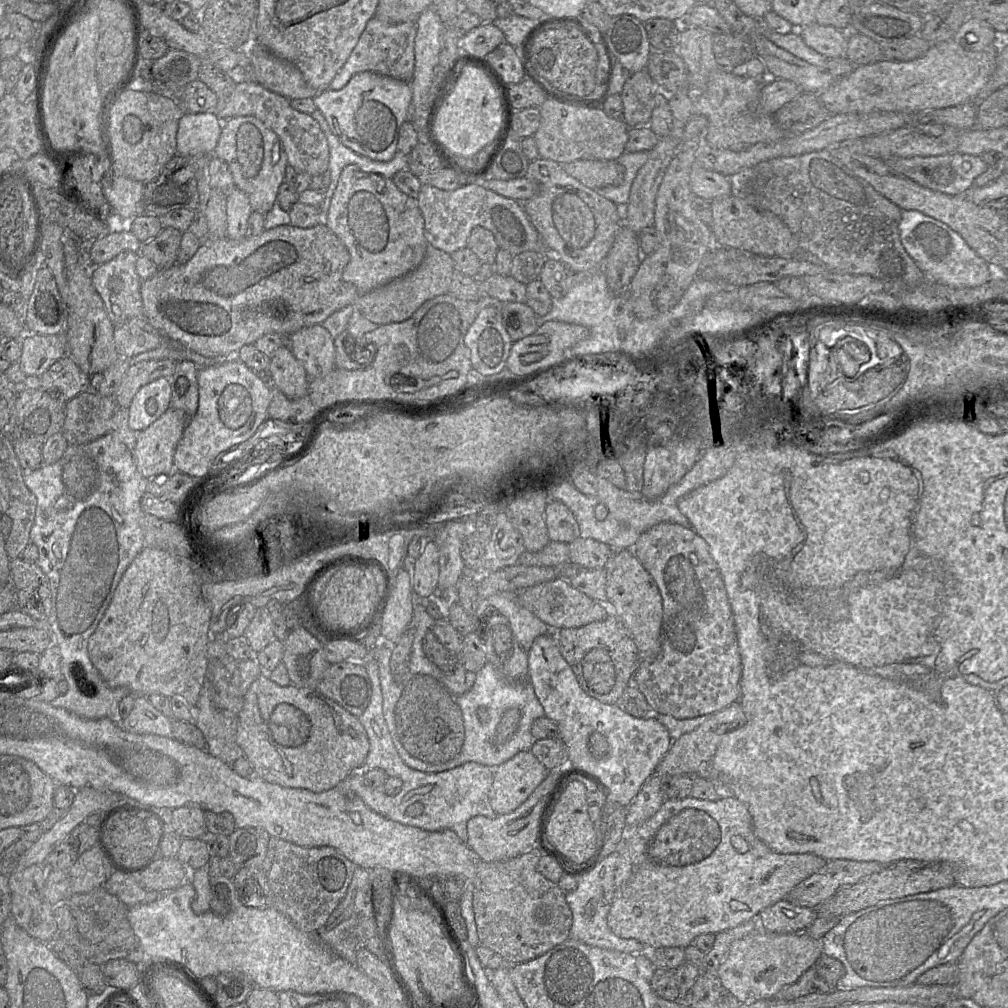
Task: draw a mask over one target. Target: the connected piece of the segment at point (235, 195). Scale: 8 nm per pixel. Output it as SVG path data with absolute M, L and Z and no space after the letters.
M236 186L227 196L227 230L226 235L233 240L245 237L247 223L253 212L248 196Z

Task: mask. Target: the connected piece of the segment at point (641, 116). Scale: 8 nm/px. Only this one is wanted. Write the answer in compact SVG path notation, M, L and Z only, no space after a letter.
M646 68L631 74L627 79L621 97L623 120L629 128L649 125L657 91L658 87Z

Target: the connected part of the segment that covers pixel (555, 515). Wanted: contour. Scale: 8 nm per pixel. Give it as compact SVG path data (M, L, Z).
M553 499L545 508L545 522L551 541L571 543L580 537L579 525L570 509Z

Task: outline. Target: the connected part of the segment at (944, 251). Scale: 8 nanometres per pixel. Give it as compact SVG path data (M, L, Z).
M905 210L901 214L899 233L906 252L929 281L954 288L977 287L990 281L989 263L945 223L915 210Z

